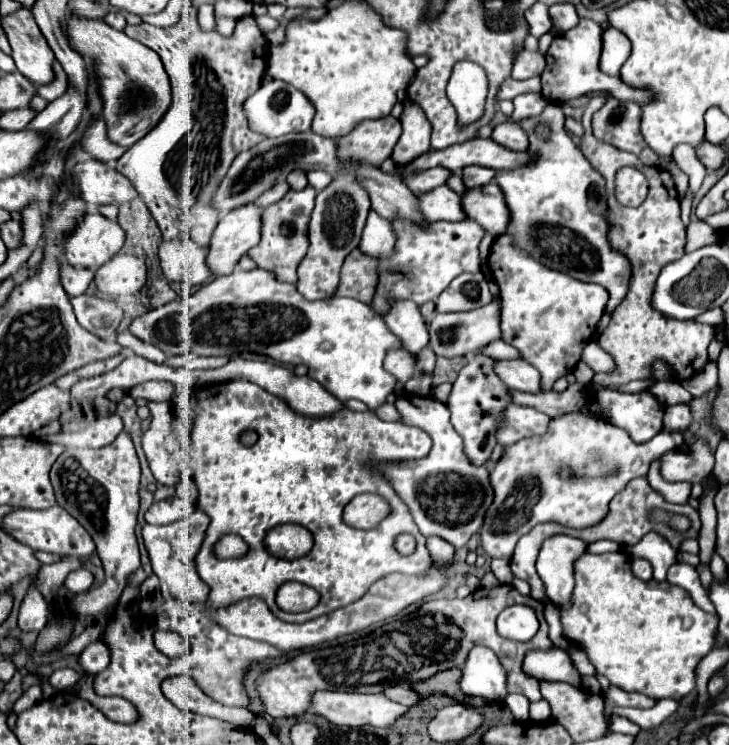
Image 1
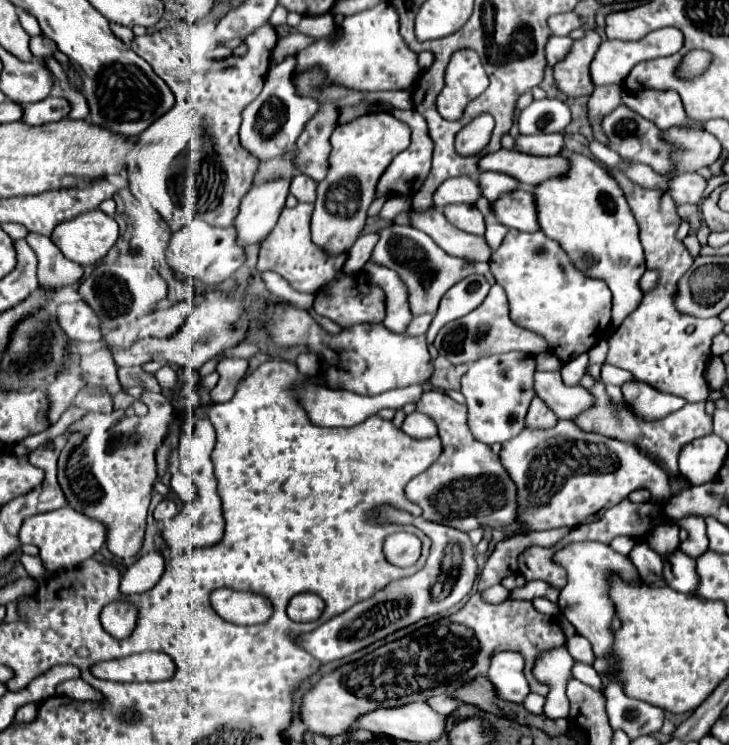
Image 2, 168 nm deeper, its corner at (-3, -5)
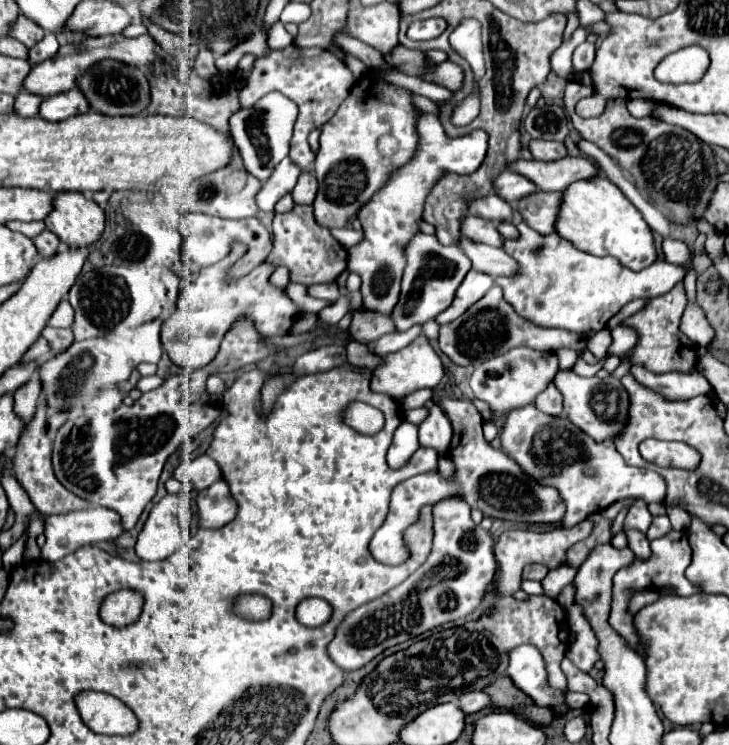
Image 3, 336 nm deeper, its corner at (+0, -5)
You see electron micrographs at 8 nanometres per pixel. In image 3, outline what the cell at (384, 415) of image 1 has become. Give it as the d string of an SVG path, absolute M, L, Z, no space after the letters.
M438 405L430 407L428 417L418 425L418 441L422 447L432 447L438 453L446 453L450 445L450 421Z

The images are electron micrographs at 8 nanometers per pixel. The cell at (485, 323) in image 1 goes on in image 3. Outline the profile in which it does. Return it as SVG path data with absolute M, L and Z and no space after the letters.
M494 285L480 301L476 301L460 319L442 325L438 343L440 351L446 353L456 365L478 365L482 361L488 361L490 357L510 351L512 347L532 347L536 351L558 351L562 347L572 347L576 351L582 351L586 345L584 337L580 335L562 329L542 329L522 319L512 309L512 305L504 301L502 289L498 285Z

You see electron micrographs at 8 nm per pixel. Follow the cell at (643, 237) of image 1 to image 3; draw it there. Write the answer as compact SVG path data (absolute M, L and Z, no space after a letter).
M676 283L672 291L666 295L650 299L640 311L624 319L622 323L626 327L632 327L640 339L636 343L636 349L628 351L624 359L628 359L632 365L634 363L644 363L648 371L694 371L696 367L696 343L690 341L682 331L680 331L680 319L688 307L688 297L684 291L684 283Z

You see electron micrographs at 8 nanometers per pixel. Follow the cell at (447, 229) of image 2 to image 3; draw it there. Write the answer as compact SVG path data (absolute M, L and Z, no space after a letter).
M460 237L458 245L464 251L464 255L468 255L468 259L472 261L472 267L480 273L486 273L492 277L500 277L500 275L508 277L508 275L514 275L518 269L516 261L498 247L474 243L468 237Z

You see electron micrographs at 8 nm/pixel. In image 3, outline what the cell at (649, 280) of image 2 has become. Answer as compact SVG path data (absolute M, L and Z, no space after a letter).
M526 223L518 225L518 233L518 239L504 239L502 249L520 263L520 275L500 277L496 285L502 287L504 299L514 311L538 327L566 329L588 339L604 329L626 303L664 295L684 277L684 267L676 267L676 263L668 261L656 261L642 271L632 271L614 257L594 257L578 251L556 233L538 235Z

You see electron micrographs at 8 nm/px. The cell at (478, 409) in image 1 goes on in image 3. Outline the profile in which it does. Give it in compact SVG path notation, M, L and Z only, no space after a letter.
M516 347L504 355L480 363L470 377L470 387L476 399L488 403L492 421L496 423L498 419L508 417L514 409L534 403L536 395L544 391L544 387L548 387L556 371L558 371L558 359L552 351L534 351L530 347Z

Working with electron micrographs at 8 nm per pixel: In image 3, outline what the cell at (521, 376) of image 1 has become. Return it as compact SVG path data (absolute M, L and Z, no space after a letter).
M558 371L552 383L556 383L556 389L564 397L564 413L584 433L588 433L596 441L604 441L608 437L610 439L616 437L622 431L626 423L626 413L628 413L628 393L620 385L620 381L616 381L614 377L584 379L572 371Z

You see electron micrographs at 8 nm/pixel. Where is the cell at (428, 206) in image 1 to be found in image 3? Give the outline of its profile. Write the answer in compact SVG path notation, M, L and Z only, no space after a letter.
M464 215L464 219L460 219L460 231L464 237L476 241L476 243L486 243L492 247L502 247L502 237L496 231L496 223L488 221L488 219L480 219L474 215Z

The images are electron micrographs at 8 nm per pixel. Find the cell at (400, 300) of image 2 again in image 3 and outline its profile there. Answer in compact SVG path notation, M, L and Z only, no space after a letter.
M418 113L416 117L416 131L418 131L418 147L408 163L400 169L394 169L388 181L372 199L360 209L358 217L364 227L364 239L356 247L348 251L348 271L354 271L362 279L360 293L364 297L364 307L380 311L384 315L392 315L398 297L400 297L400 279L404 269L404 255L402 247L408 239L418 233L418 221L422 219L424 199L430 193L432 185L444 171L468 175L480 167L488 149L488 133L486 131L472 131L464 137L450 139L444 135L444 129L436 115Z

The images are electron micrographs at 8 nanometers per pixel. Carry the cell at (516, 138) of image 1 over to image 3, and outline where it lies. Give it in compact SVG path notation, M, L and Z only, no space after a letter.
M532 139L528 145L530 153L534 159L538 161L556 161L566 157L566 147L564 143L556 143L556 141L540 141L540 139Z

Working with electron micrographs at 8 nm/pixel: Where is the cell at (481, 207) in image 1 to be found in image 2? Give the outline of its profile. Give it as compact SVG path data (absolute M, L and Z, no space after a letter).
M519 187L519 191L503 195L503 199L495 203L495 217L503 225L519 231L539 231L535 195L529 187Z

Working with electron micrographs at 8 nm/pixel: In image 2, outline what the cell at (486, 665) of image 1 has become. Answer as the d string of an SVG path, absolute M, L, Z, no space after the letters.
M503 651L491 657L491 669L487 679L495 685L495 691L501 699L511 703L523 703L529 695L529 683L523 675L525 659L517 651Z

